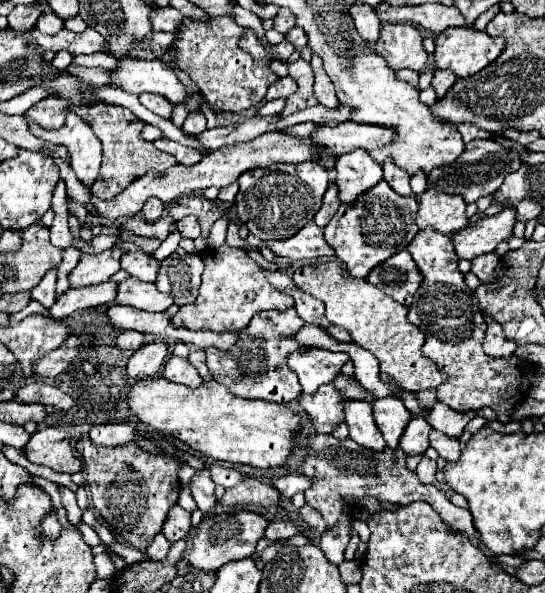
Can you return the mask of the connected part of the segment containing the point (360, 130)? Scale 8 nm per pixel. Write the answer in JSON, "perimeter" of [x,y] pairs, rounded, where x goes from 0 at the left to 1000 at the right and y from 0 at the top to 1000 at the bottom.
{"perimeter":[[[633,204],[618,214],[589,214],[582,224],[571,228],[578,245],[596,245],[615,255],[615,261],[629,261],[651,251],[695,251],[710,248],[717,234],[725,234],[725,221],[717,214],[688,214],[666,211],[651,204]]]}

